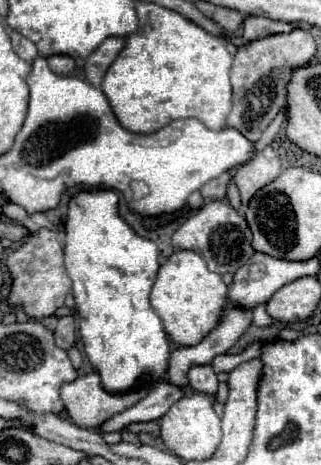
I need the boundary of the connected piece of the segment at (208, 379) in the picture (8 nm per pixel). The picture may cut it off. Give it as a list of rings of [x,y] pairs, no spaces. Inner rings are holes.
[[[209,364],[203,366],[191,366],[187,372],[189,378],[189,388],[195,392],[205,392],[205,394],[215,394],[217,392],[217,376]]]

